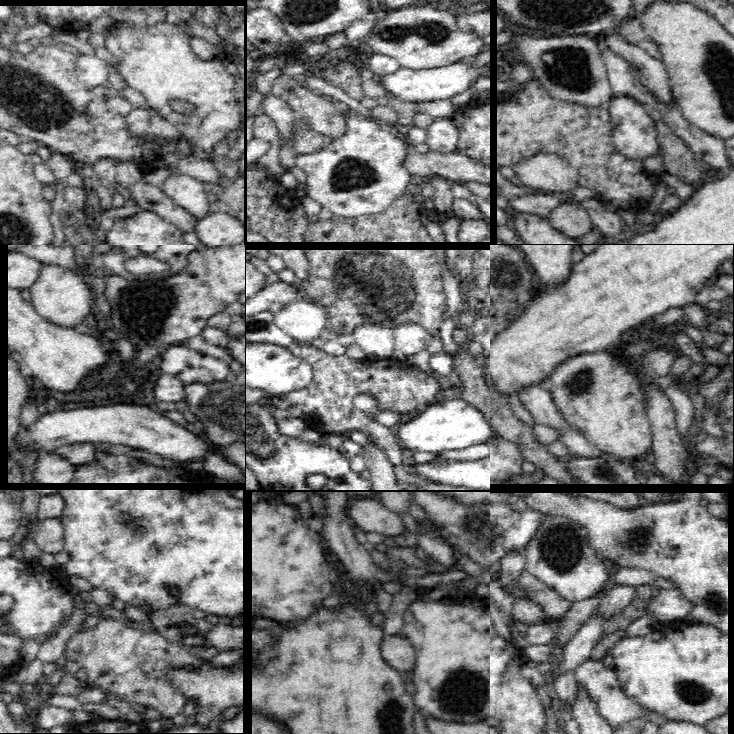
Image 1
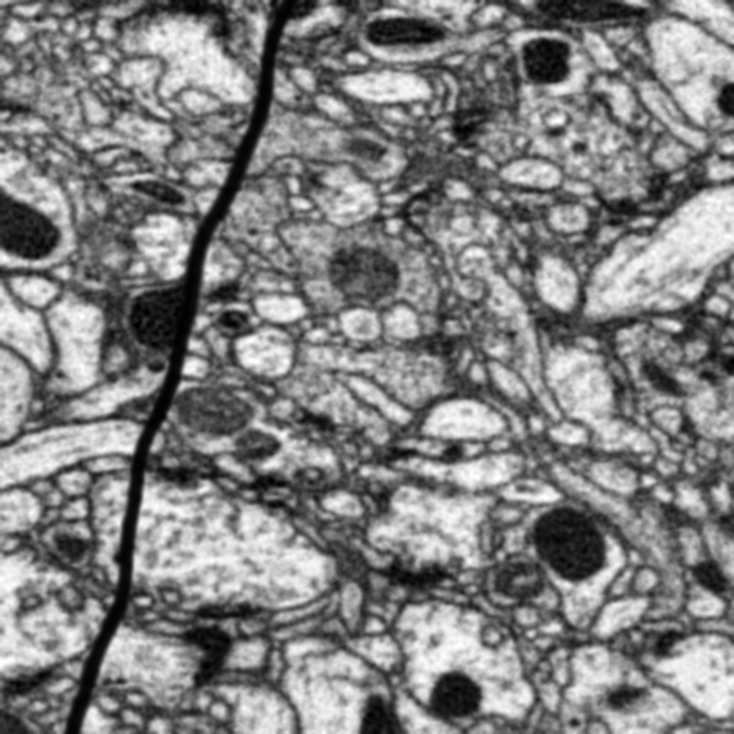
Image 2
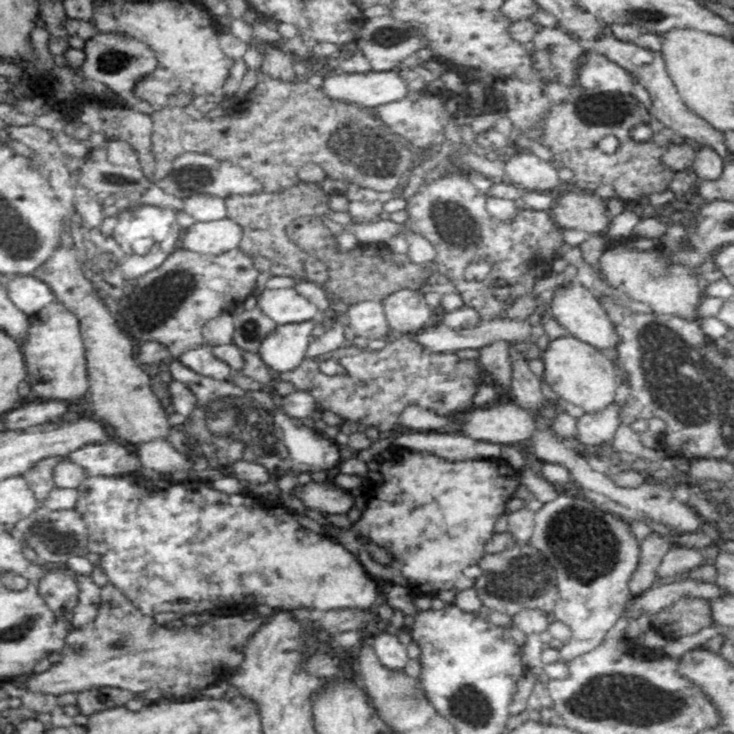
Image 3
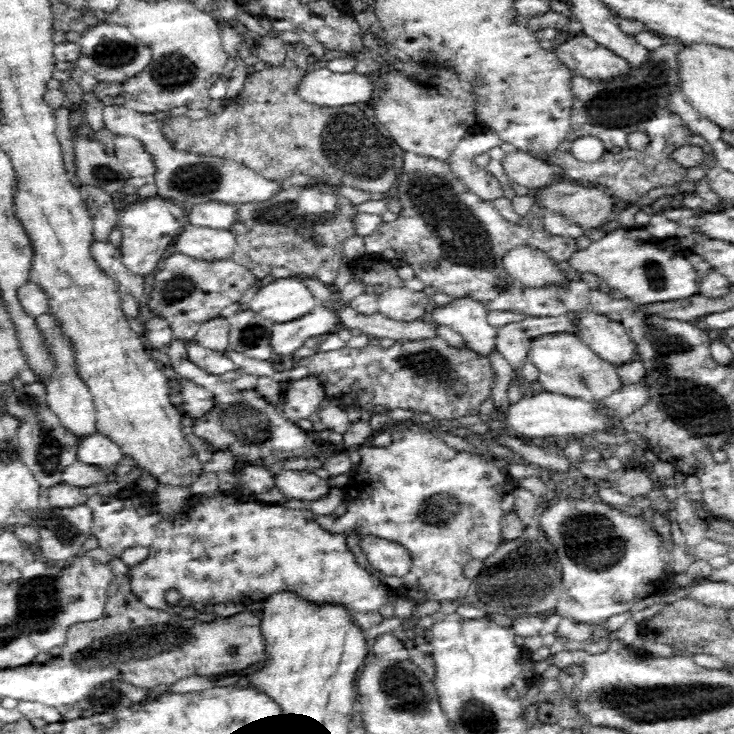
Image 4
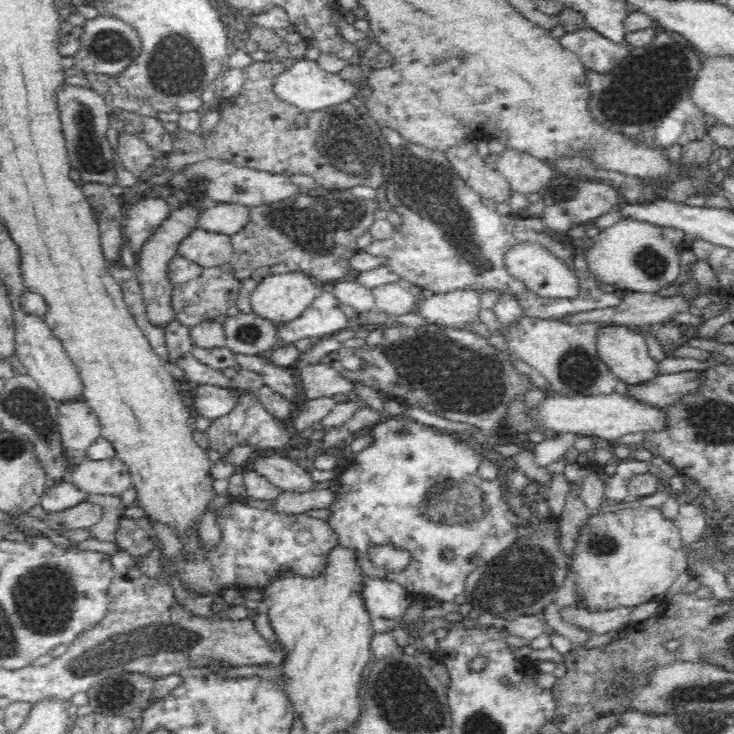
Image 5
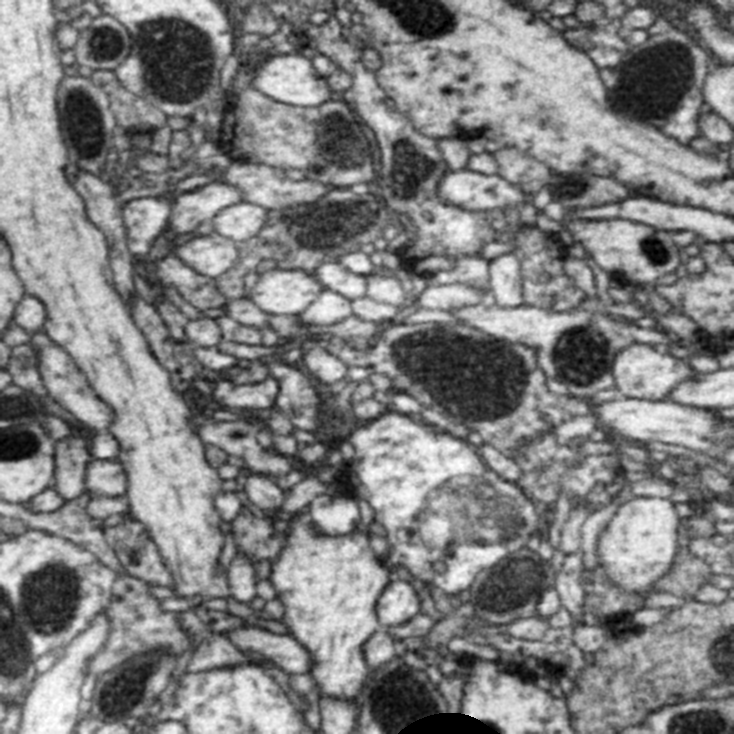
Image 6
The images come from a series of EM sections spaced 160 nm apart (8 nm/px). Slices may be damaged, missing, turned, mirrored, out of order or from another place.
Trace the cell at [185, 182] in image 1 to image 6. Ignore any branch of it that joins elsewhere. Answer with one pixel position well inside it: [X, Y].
[240, 222]

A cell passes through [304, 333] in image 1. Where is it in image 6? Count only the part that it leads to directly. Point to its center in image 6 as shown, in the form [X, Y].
[283, 293]

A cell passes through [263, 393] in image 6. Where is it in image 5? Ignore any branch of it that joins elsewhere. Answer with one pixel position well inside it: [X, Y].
[213, 402]

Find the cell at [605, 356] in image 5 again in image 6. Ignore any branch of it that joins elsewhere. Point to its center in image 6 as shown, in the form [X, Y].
[641, 372]

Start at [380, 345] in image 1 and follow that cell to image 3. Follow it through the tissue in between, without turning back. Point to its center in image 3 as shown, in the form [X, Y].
[368, 320]

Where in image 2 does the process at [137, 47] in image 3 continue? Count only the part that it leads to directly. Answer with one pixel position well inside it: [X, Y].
[139, 77]

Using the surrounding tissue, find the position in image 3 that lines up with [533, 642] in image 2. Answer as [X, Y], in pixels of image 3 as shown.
[537, 643]

